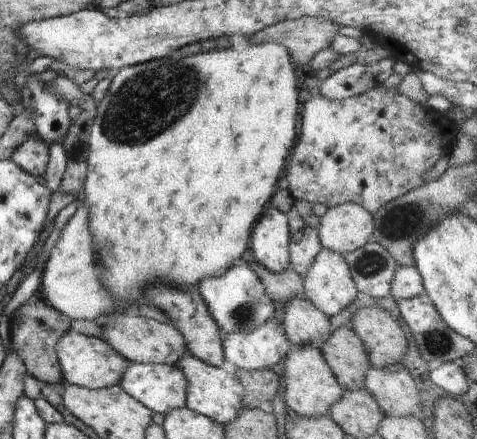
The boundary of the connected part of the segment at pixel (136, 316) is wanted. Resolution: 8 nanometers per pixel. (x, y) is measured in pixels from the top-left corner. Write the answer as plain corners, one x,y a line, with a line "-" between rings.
128,311
111,318
101,326
101,330
109,346
129,361
176,366
187,352
185,338
172,324
159,322
136,312

